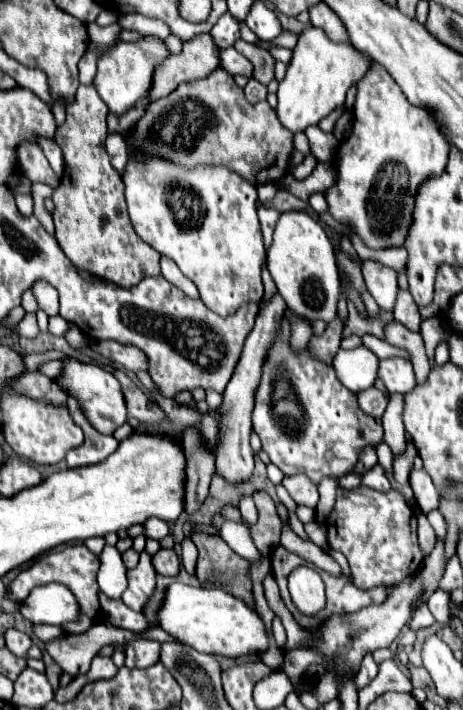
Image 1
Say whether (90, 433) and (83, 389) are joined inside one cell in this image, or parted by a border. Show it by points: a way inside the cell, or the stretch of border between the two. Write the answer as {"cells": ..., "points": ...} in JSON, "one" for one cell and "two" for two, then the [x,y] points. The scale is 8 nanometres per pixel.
{"cells":"two","points":[[67,397],[77,400],[87,421],[96,430],[105,435],[112,435]]}

